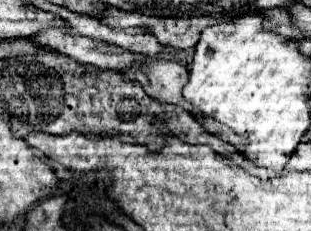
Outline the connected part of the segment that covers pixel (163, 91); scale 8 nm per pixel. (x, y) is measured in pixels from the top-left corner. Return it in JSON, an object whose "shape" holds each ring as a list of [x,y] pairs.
{"shape":[[[154,57],[150,59],[148,67],[134,69],[126,77],[136,79],[144,91],[160,103],[174,103],[184,111],[196,115],[196,109],[182,97],[182,87],[188,83],[188,69],[184,65]]]}

